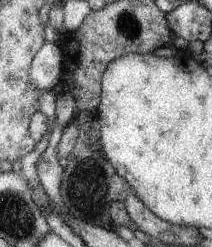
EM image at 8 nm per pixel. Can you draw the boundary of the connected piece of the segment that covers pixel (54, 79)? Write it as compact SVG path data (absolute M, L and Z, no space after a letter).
M45 41L34 56L29 71L31 82L46 92L62 81L63 72L63 51L58 44Z

